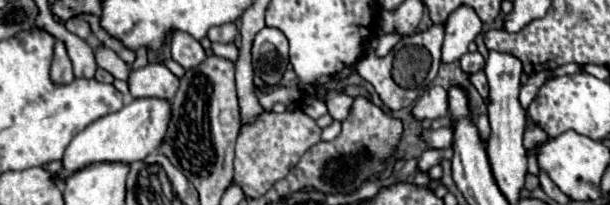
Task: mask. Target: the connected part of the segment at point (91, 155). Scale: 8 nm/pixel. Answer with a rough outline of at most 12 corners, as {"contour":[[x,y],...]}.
{"contour":[[132,100],[78,132],[52,180],[132,164],[162,144],[170,102]]}

